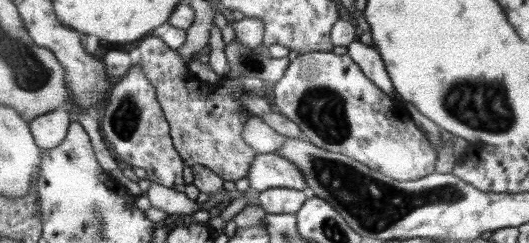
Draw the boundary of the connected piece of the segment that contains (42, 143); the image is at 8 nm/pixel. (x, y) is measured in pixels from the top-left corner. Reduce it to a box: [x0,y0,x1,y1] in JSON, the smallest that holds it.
[29,107,70,150]

